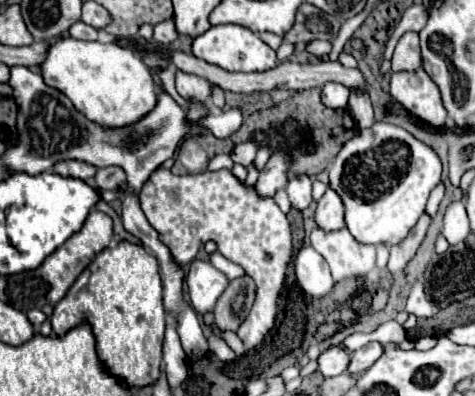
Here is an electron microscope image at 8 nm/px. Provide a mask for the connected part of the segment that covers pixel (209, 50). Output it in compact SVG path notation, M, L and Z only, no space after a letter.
M236 24L212 26L208 32L194 38L192 52L194 52L194 56L198 56L210 64L216 64L228 72L266 72L278 64L276 52L266 42L262 42L248 28L242 28Z

